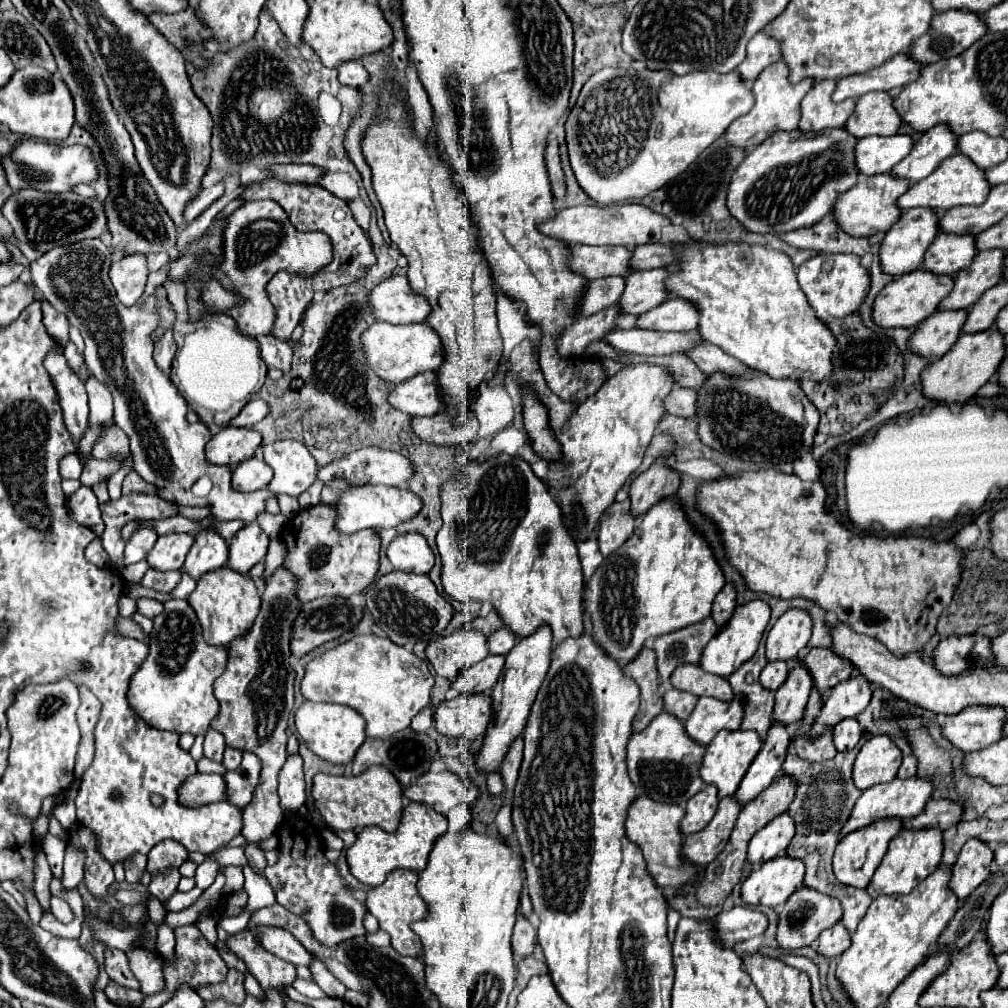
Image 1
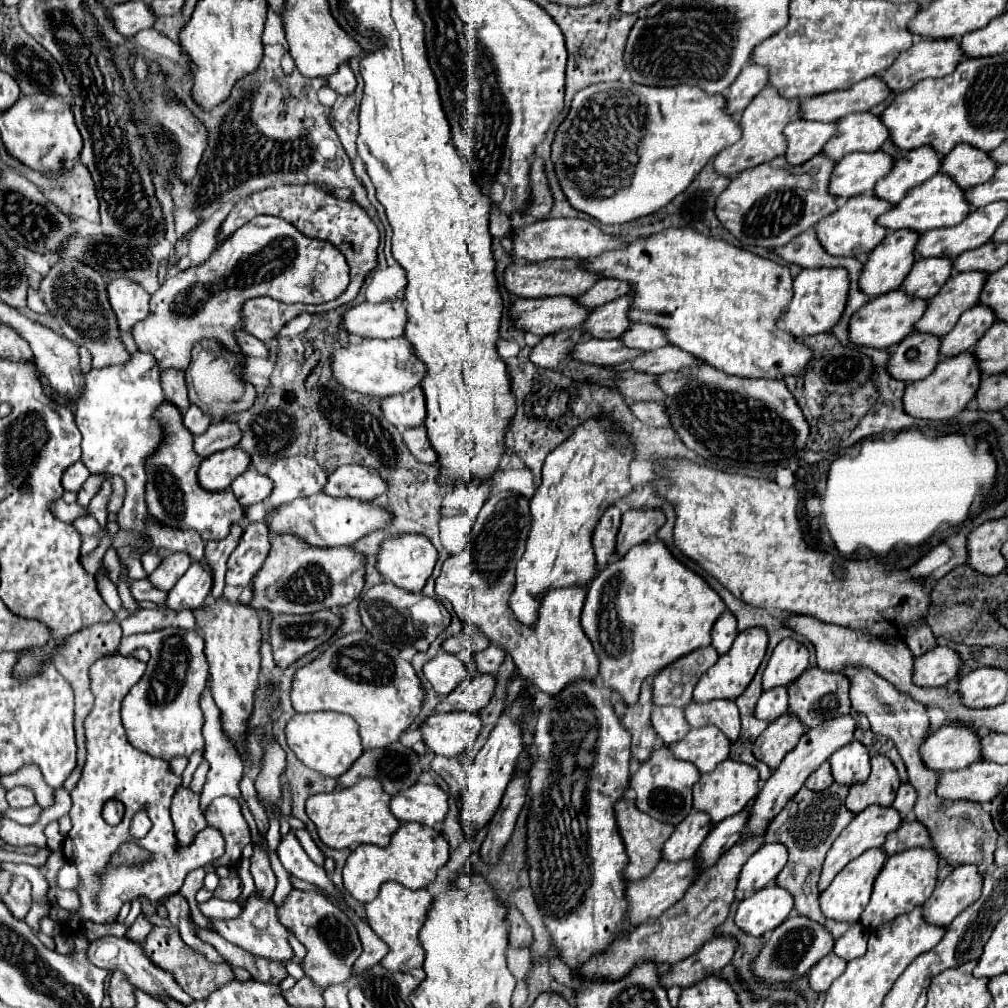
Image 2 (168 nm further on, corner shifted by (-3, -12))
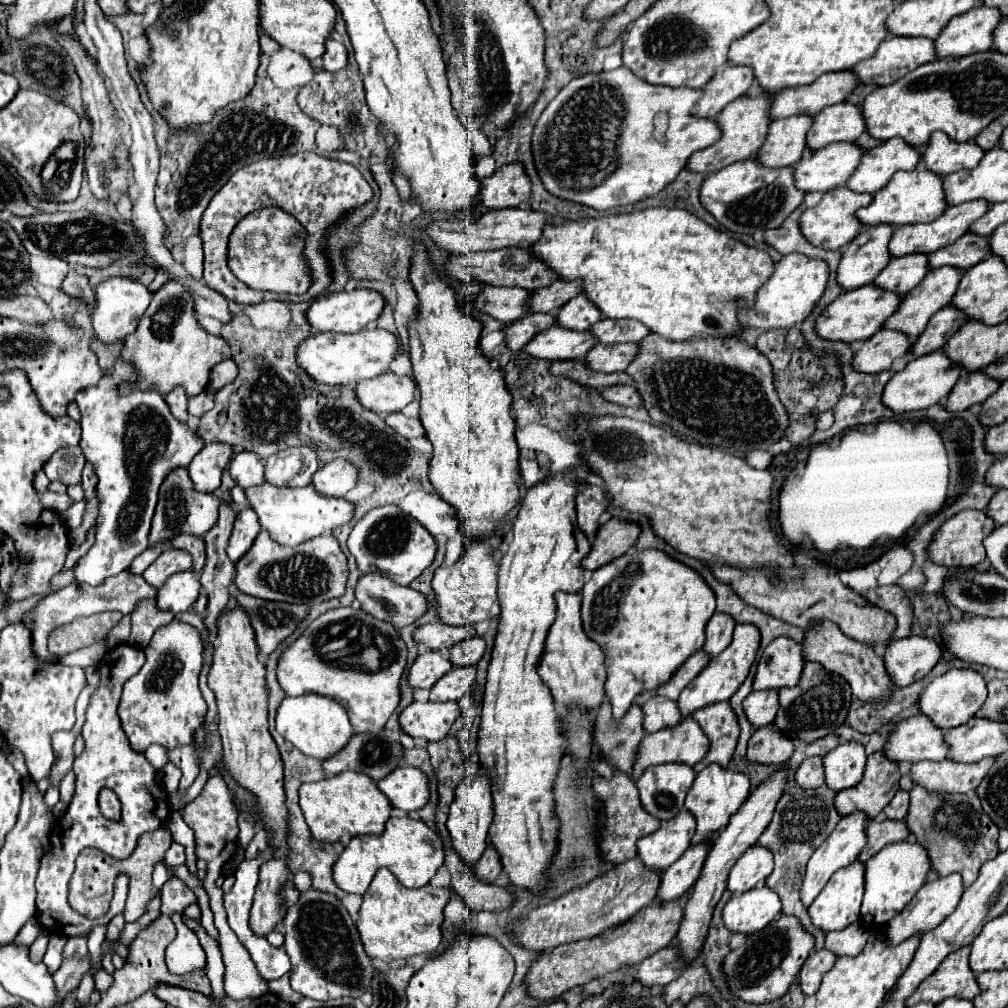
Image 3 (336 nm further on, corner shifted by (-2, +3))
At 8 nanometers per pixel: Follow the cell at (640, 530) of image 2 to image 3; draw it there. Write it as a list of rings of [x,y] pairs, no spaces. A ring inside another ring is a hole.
[[[610,518],[604,522],[598,530],[598,536],[592,544],[592,552],[582,560],[582,568],[596,570],[616,556],[622,556],[628,552],[640,536],[640,524],[638,522],[626,522],[618,518]]]

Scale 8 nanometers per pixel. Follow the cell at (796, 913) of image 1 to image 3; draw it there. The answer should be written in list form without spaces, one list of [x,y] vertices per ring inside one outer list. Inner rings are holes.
[[[780,914],[762,932],[750,934],[746,946],[732,950],[724,958],[724,972],[728,976],[730,990],[734,992],[736,998],[758,1004],[784,996],[788,986],[796,980],[812,948],[814,948],[814,936],[802,928],[800,920],[794,920],[794,916]]]

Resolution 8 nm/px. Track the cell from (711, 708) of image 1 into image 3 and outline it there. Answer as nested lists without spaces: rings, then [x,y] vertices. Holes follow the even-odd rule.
[[[692,718],[682,720],[676,728],[646,734],[638,750],[638,760],[634,764],[634,778],[638,778],[642,770],[652,764],[682,762],[694,766],[704,760],[708,748],[710,740],[706,732],[702,732],[700,724]]]

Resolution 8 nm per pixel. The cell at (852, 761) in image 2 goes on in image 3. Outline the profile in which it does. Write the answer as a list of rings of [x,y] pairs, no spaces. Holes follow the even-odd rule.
[[[856,740],[844,742],[824,756],[826,784],[834,792],[852,788],[862,780],[864,766],[866,766],[864,744],[860,744]]]

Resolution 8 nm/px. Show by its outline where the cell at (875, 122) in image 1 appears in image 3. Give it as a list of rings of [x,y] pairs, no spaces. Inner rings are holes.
[[[840,102],[814,116],[814,124],[808,130],[806,142],[812,150],[818,150],[832,142],[854,142],[864,130],[866,120],[862,120],[860,106]]]

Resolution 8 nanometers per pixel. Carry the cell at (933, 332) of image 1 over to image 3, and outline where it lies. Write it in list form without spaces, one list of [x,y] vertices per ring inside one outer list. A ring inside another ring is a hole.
[[[882,328],[882,332],[876,332],[854,354],[854,368],[860,372],[872,372],[872,374],[890,370],[896,358],[902,358],[910,352],[910,344],[912,342],[908,336]]]

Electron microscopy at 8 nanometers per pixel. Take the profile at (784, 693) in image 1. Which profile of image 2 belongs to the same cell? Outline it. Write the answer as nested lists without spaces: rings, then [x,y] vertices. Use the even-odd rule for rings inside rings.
[[[783,715],[777,721],[769,723],[769,727],[757,737],[753,743],[753,755],[757,761],[769,765],[769,769],[777,769],[783,757],[795,749],[805,727],[791,715]]]

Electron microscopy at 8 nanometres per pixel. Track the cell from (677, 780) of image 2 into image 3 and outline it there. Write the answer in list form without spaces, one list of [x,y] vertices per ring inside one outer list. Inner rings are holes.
[[[658,764],[654,768],[646,768],[642,772],[642,776],[636,780],[636,788],[640,792],[640,802],[652,816],[666,822],[684,808],[684,798],[686,798],[686,792],[690,790],[694,778],[696,778],[696,772],[688,764]]]

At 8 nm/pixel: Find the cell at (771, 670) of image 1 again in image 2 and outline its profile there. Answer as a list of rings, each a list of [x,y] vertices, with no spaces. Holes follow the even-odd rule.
[[[775,687],[763,693],[755,707],[755,717],[767,723],[783,717],[785,713],[787,713],[787,689],[785,687]]]

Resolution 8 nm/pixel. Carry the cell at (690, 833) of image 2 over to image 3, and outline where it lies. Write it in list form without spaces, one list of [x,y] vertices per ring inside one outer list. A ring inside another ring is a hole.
[[[682,810],[678,812],[678,816],[670,818],[656,832],[644,836],[638,842],[638,856],[648,868],[662,872],[684,854],[684,850],[690,846],[692,836],[694,836],[694,816]]]

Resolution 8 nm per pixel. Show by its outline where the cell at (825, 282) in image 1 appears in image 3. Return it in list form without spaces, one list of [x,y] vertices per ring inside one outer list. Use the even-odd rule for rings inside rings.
[[[788,254],[780,262],[776,262],[776,270],[770,276],[770,280],[758,290],[758,298],[754,308],[748,308],[740,312],[740,322],[746,328],[758,328],[758,330],[770,330],[770,328],[790,328],[796,324],[802,324],[806,316],[810,316],[812,308],[818,306],[818,300],[822,298],[822,292],[826,290],[826,278],[830,270],[824,260],[808,258],[802,254]]]

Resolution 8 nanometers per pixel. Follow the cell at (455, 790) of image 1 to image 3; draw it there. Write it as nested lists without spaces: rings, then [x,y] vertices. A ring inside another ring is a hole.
[[[398,766],[378,782],[378,788],[388,796],[394,808],[400,808],[408,814],[418,812],[430,800],[428,776],[414,766]]]

